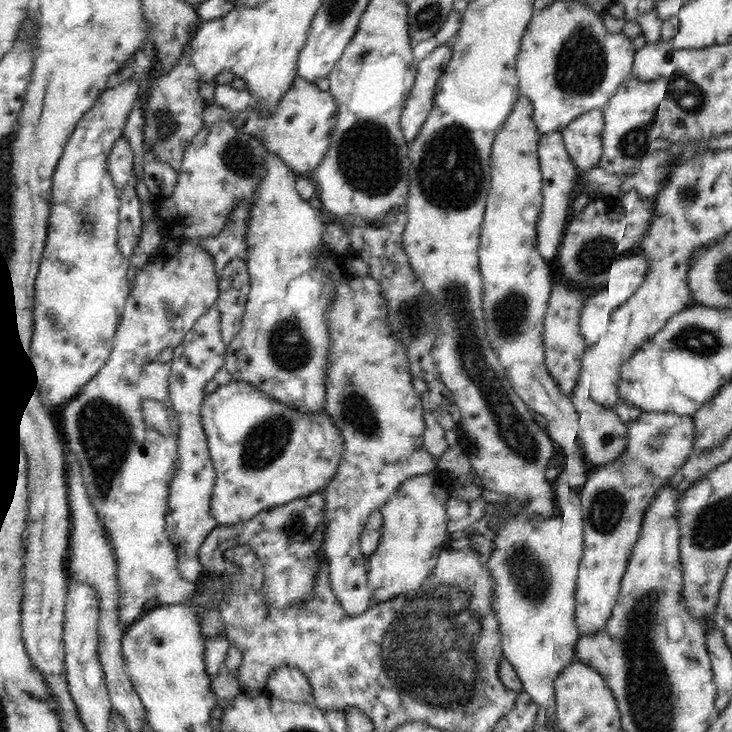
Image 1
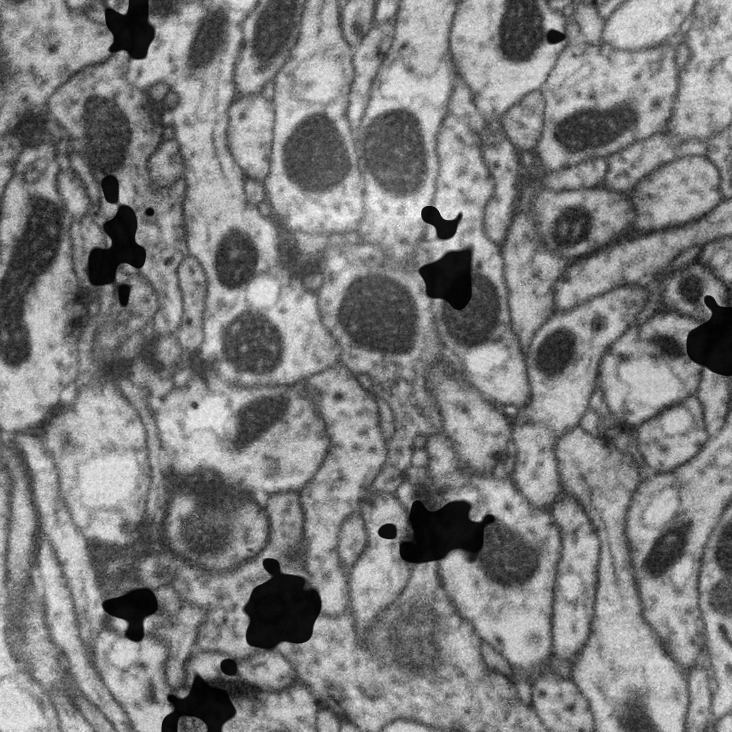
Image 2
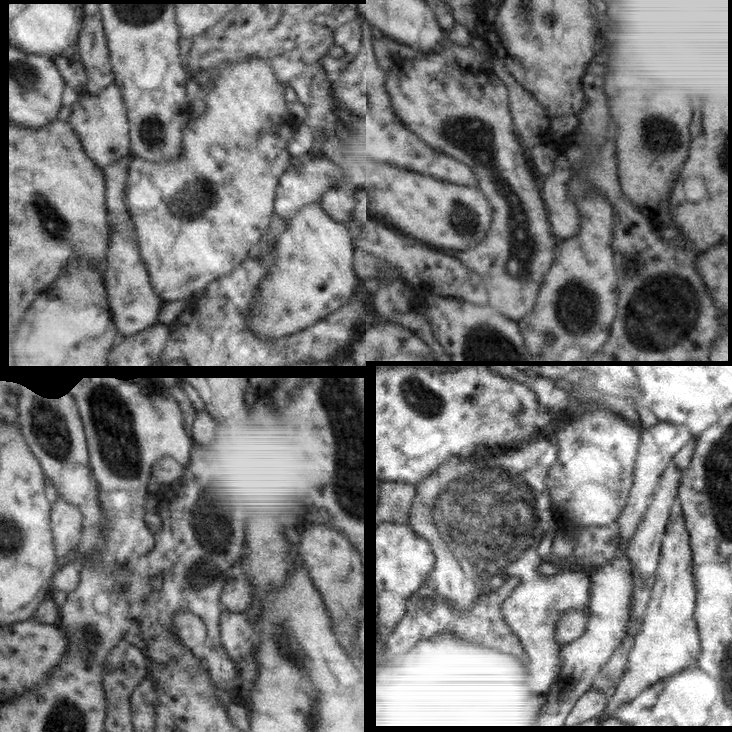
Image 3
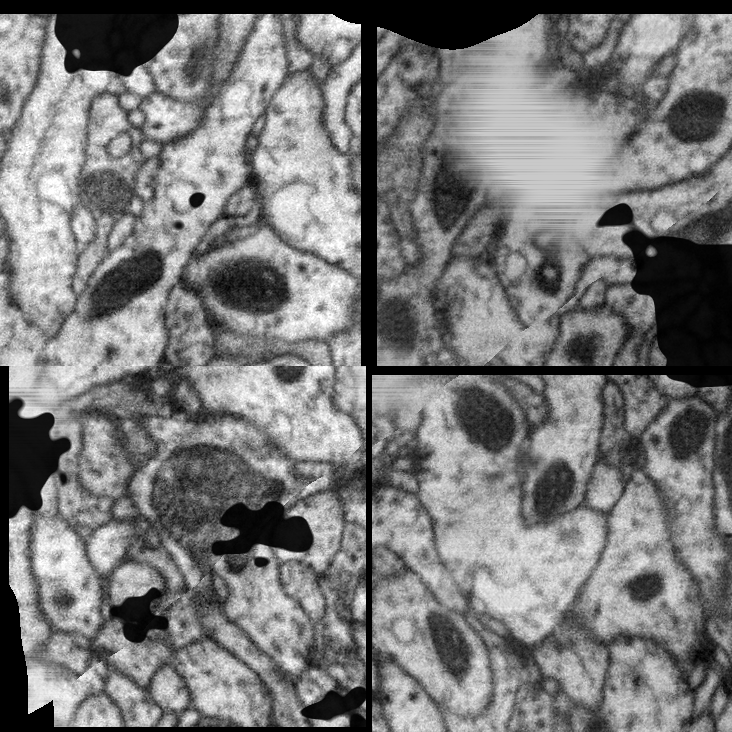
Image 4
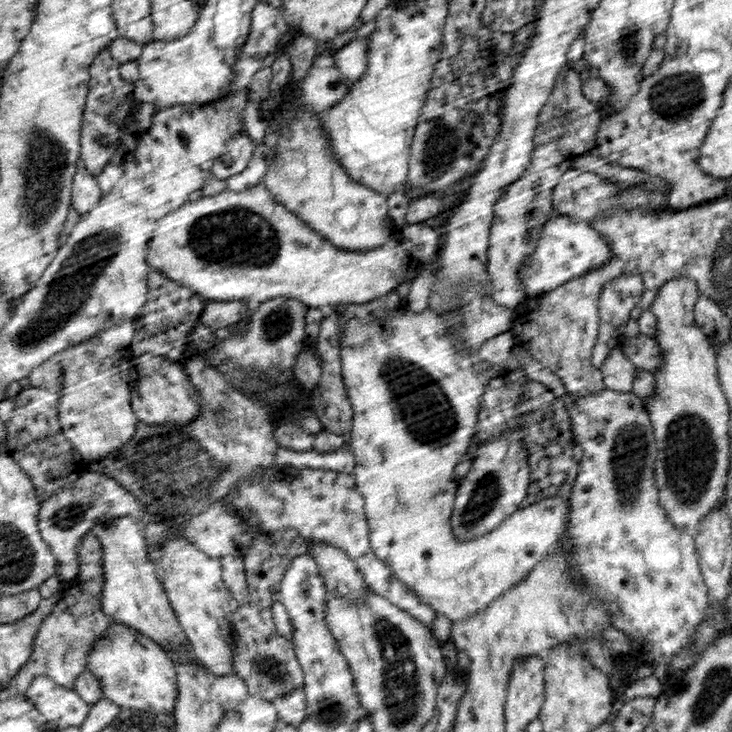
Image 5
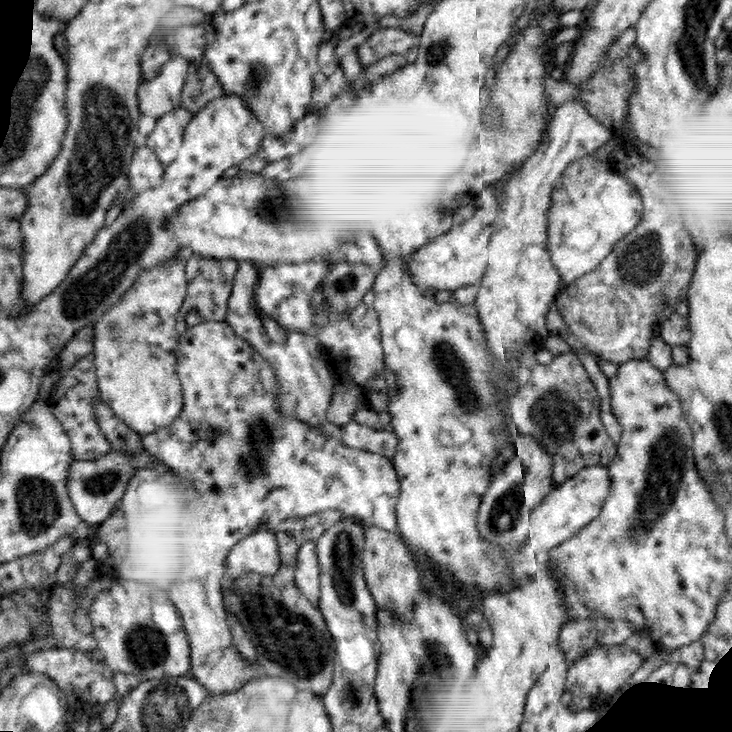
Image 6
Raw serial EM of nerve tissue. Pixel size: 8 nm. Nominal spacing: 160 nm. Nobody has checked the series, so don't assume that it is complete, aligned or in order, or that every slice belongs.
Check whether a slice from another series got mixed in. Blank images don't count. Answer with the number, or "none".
none

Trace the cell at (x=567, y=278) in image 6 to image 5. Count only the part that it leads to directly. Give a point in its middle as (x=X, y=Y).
(x=568, y=248)

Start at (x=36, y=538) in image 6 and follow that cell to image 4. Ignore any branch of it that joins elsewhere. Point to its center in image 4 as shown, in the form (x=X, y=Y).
(x=70, y=592)

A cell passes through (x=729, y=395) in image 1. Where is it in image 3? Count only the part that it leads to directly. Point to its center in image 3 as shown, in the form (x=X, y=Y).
(x=32, y=102)

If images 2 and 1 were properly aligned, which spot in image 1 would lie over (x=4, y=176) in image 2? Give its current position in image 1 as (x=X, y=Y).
(x=54, y=157)

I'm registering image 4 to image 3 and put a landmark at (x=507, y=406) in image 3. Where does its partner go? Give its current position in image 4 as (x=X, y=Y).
(x=192, y=391)

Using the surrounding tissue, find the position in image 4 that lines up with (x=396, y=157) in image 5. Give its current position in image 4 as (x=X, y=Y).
(x=414, y=192)

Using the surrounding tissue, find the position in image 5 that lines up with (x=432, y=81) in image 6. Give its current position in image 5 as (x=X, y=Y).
(x=366, y=98)

